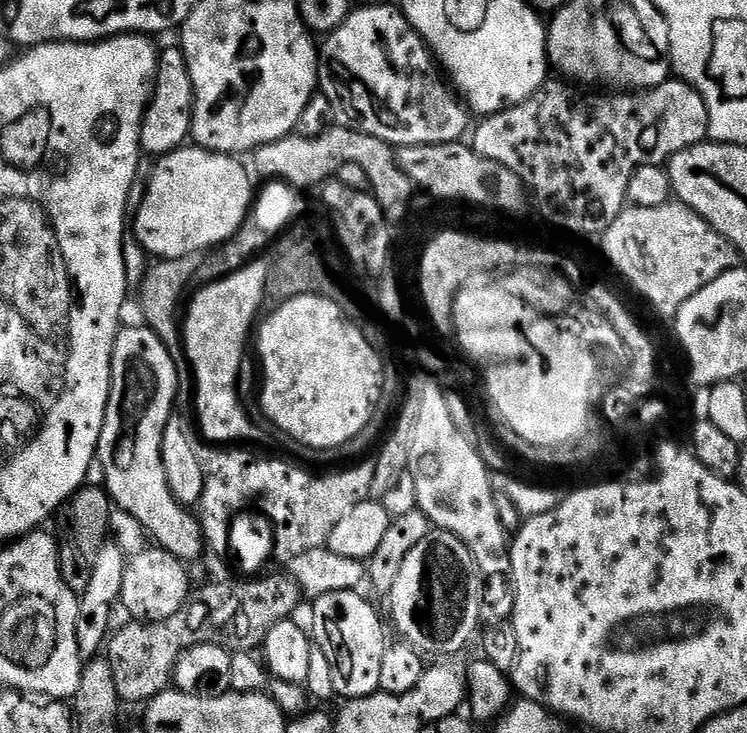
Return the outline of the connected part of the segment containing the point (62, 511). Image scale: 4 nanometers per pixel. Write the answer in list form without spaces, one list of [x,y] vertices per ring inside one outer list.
[[[82,486],[73,496],[68,497],[55,513],[56,528],[54,535],[60,546],[60,569],[66,586],[77,594],[84,592],[90,583],[94,570],[94,561],[98,559],[98,550],[109,539],[108,523],[112,520],[114,505],[105,489]]]

